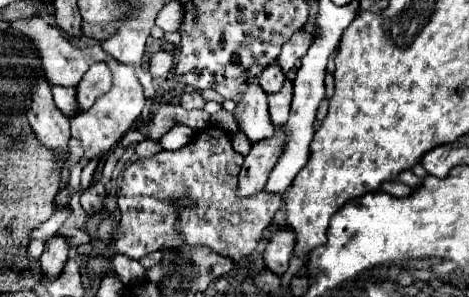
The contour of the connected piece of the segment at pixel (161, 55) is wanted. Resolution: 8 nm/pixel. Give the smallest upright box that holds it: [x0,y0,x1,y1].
[149,50,173,76]

